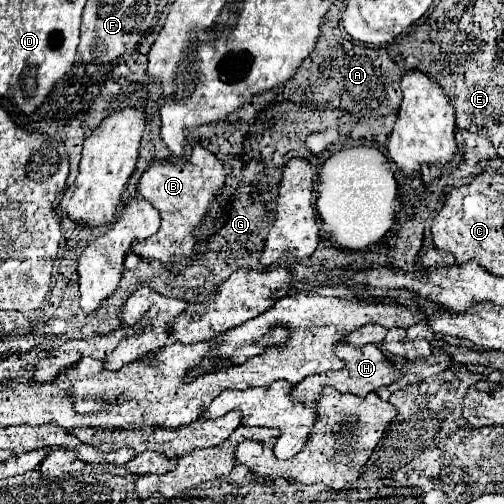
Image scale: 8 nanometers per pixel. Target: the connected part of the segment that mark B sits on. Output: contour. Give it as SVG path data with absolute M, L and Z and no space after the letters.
M192 144L192 154L182 166L166 160L152 162L140 176L138 192L154 208L160 210L162 226L154 236L146 240L136 240L132 244L134 254L138 254L142 260L160 260L160 262L172 262L174 256L176 258L190 256L194 252L192 230L202 220L202 216L208 210L208 202L216 198L222 186L224 186L224 166L212 152L208 152L200 144Z

